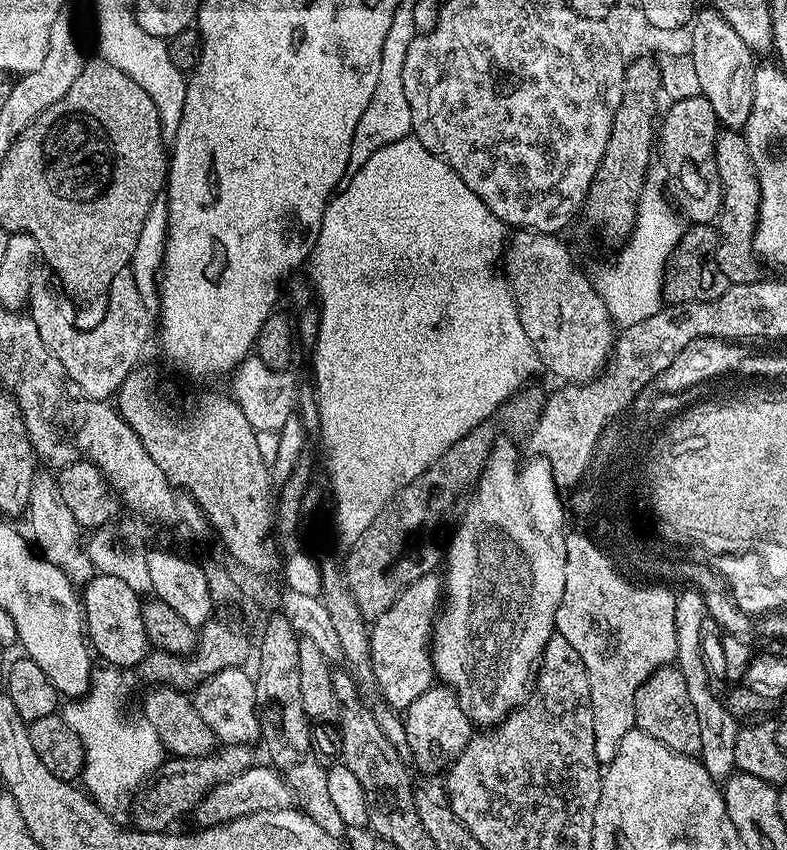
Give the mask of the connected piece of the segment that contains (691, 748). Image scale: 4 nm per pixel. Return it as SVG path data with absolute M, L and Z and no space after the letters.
M659 668L649 680L642 682L636 695L636 727L658 738L658 742L665 744L671 752L699 757L702 750L702 726L698 722L694 702L690 702L690 694L686 691L686 678L682 678L679 668Z

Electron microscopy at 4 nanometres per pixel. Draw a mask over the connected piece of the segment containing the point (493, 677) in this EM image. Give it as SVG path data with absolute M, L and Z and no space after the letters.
M504 440L501 444L498 442L491 445L491 451L488 454L488 460L484 464L484 472L480 475L480 480L474 485L474 491L470 498L463 501L462 507L459 509L460 517L456 520L456 529L452 532L452 537L448 540L448 552L446 548L446 555L442 560L442 611L439 613L438 619L434 624L434 631L432 633L432 643L430 645L432 650L432 671L438 677L441 685L447 686L456 693L456 697L460 699L460 704L468 712L468 717L472 719L473 725L480 726L480 724L488 724L484 726L495 726L501 724L504 717L509 716L516 708L519 708L524 703L524 697L530 691L530 685L534 680L534 673L540 663L540 655L546 646L546 642L556 632L556 611L562 602L562 590L566 586L566 529L564 529L564 518L566 519L566 504L562 499L560 501L561 493L556 487L554 478L552 477L552 468L546 462L539 462L540 464L524 464L520 468L520 452L511 444L510 441Z

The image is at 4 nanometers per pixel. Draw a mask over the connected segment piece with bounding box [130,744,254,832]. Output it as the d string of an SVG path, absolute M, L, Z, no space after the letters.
M224 744L207 756L177 756L165 759L160 765L160 771L151 777L150 783L143 789L139 797L141 800L131 805L130 813L132 812L132 820L136 823L133 825L141 832L163 832L171 829L175 825L172 823L179 816L184 816L187 812L189 815L197 808L206 793L214 790L214 786L253 767L252 750L247 744Z

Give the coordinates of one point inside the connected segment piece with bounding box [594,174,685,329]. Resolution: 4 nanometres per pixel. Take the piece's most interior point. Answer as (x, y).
(633, 286)

